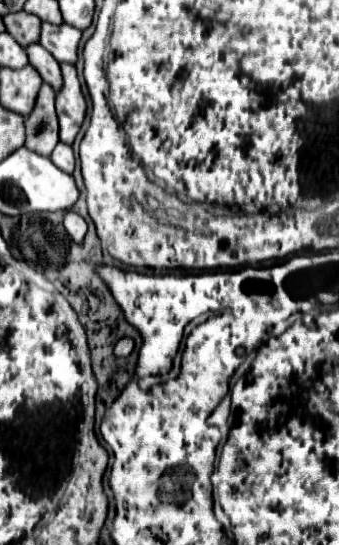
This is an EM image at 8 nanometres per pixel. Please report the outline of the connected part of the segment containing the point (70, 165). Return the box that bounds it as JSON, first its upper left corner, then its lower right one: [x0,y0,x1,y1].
[51,142,75,174]

